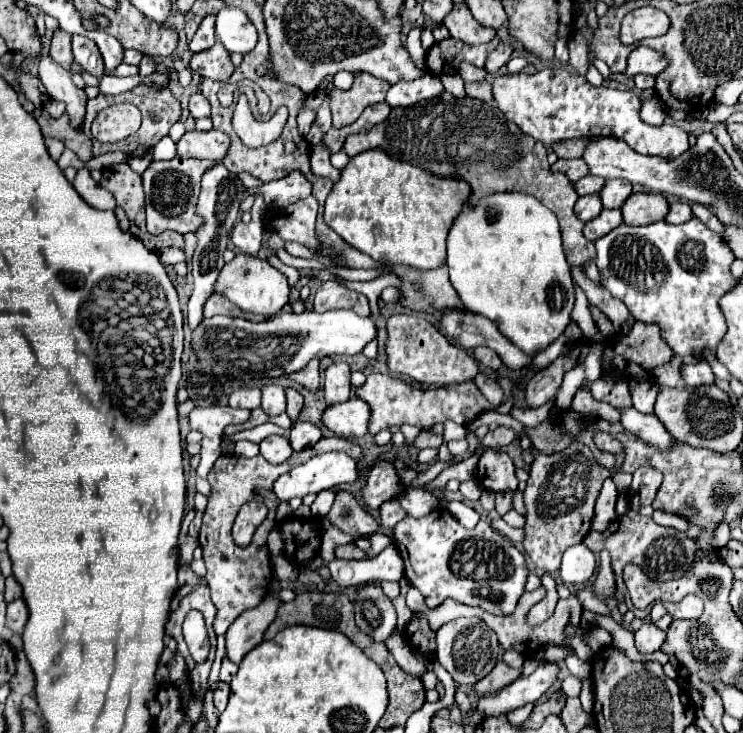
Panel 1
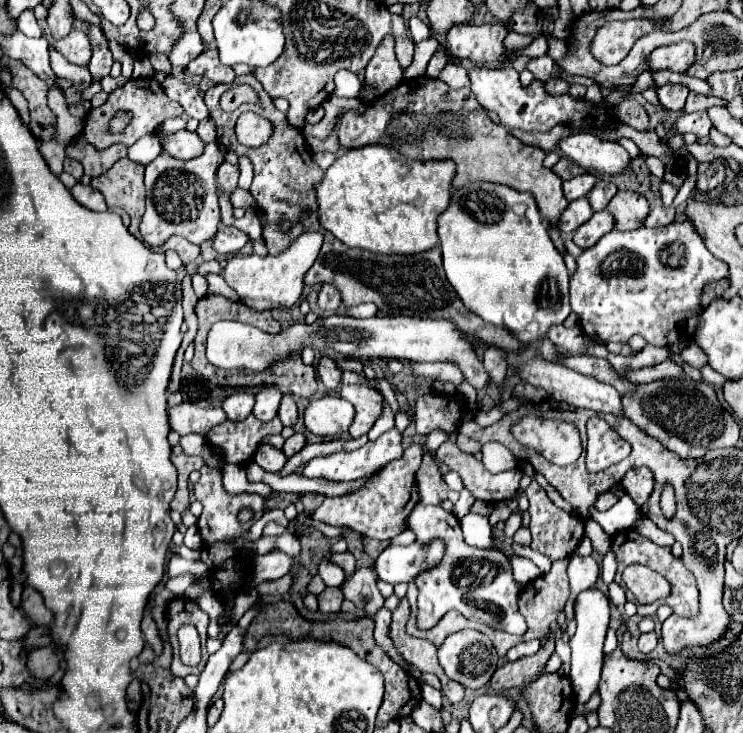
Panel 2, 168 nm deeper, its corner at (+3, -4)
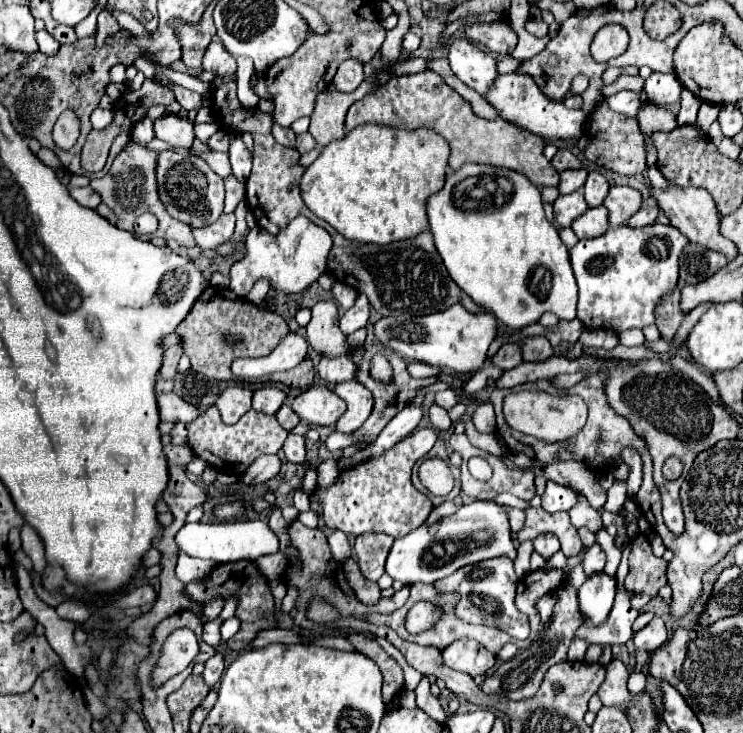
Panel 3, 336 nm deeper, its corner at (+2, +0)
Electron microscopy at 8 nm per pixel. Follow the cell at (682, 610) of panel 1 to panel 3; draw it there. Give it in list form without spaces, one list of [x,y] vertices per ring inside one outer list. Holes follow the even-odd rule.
[[[639,534],[631,546],[629,574],[625,578],[625,588],[631,594],[645,592],[649,596],[657,596],[659,588],[667,584],[665,568],[667,562],[663,558],[653,556],[649,540],[643,534]]]

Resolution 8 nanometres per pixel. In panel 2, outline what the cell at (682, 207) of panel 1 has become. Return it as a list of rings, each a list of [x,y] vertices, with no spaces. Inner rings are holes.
[[[656,206],[650,210],[648,218],[646,218],[646,226],[654,228],[654,226],[668,226],[674,222],[674,208],[666,208],[666,206]]]

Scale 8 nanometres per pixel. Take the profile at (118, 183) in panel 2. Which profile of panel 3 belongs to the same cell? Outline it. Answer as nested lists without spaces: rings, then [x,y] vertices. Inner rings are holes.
[[[129,142],[113,160],[113,166],[109,168],[109,172],[99,178],[99,180],[91,180],[91,188],[95,192],[99,192],[103,204],[107,204],[115,216],[117,216],[117,228],[133,232],[133,224],[137,220],[137,216],[141,216],[143,212],[151,212],[157,216],[159,220],[159,228],[157,228],[157,236],[161,238],[173,238],[177,240],[181,246],[191,248],[195,246],[191,228],[179,220],[175,220],[173,216],[167,214],[163,202],[159,200],[159,192],[157,192],[157,178],[155,178],[155,166],[157,166],[157,152],[147,150],[145,146],[139,146],[135,142]]]

